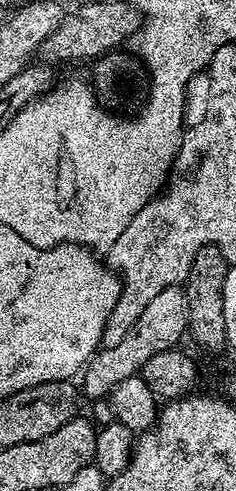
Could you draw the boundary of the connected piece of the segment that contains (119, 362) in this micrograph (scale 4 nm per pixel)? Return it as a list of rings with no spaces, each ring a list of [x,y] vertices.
[[[183,287],[167,288],[159,294],[154,294],[154,298],[150,298],[150,306],[142,310],[142,318],[138,318],[138,322],[130,326],[126,338],[122,338],[118,346],[101,347],[88,359],[82,369],[83,395],[88,395],[92,400],[100,400],[103,396],[104,399],[109,397],[114,386],[118,386],[118,382],[126,382],[126,378],[137,375],[154,355],[175,349],[180,344],[179,340],[185,339],[187,331],[188,315]]]

